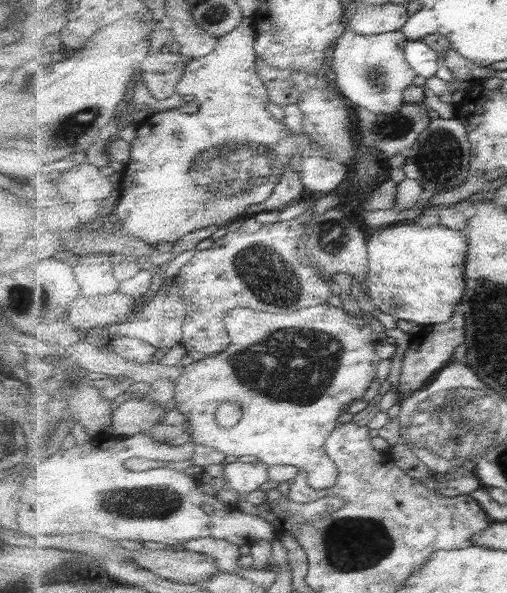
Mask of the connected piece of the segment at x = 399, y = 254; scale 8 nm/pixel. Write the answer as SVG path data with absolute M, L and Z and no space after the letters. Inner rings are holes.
M414 222L377 230L368 239L368 295L378 308L397 320L422 327L448 323L465 295L469 238L465 231L441 225L423 228Z

